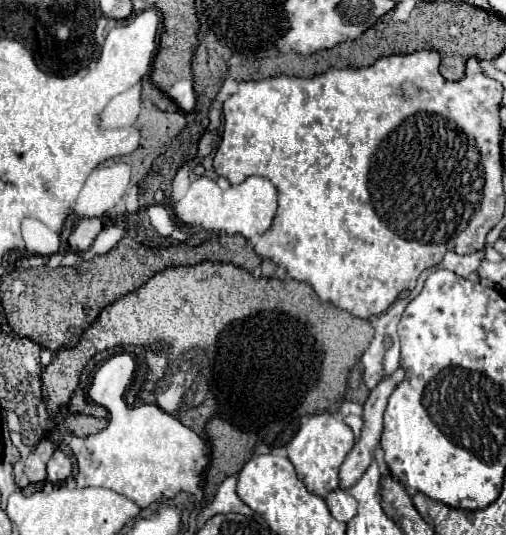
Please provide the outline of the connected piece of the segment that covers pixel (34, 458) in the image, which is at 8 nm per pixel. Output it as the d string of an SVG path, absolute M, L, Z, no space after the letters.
M41 440L39 446L25 460L25 474L31 482L43 482L47 478L47 462L53 456L55 446L51 440Z

